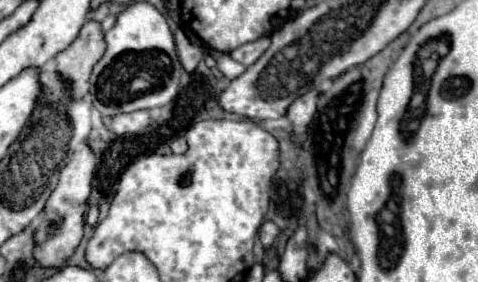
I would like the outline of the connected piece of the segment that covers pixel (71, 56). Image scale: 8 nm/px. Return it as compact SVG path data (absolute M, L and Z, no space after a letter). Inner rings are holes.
M89 20L77 40L55 56L55 70L71 82L73 98L81 98L89 90L89 76L93 66L105 54L105 36L99 22Z

